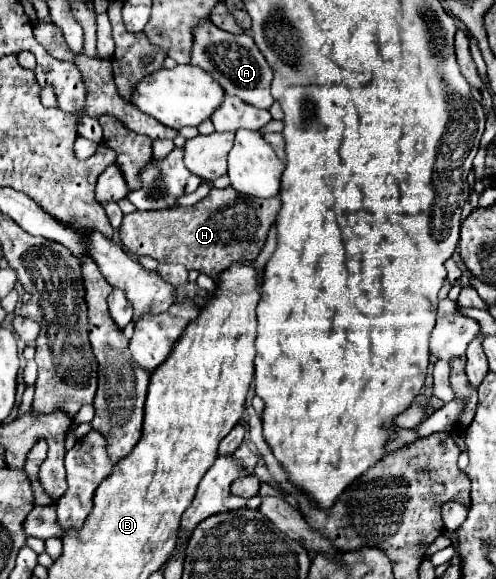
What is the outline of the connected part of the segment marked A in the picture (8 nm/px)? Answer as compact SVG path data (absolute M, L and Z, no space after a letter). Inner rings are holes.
M211 21L201 23L195 29L195 43L193 43L193 53L191 53L191 65L197 65L209 73L213 73L213 77L221 83L221 87L233 95L239 97L241 101L257 107L257 109L269 109L273 105L273 97L271 97L271 67L265 61L263 53L257 49L253 37L249 37L247 33L243 35L233 35L233 33L225 33L223 29L217 29L211 25Z

